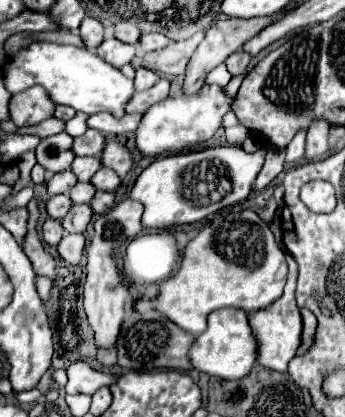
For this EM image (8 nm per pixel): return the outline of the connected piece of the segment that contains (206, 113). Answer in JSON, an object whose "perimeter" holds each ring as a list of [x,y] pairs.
{"perimeter":[[[204,84],[196,94],[180,92],[178,96],[168,96],[166,100],[148,108],[144,114],[136,132],[136,146],[142,154],[160,154],[180,152],[182,148],[206,142],[222,126],[222,120],[232,110],[232,104],[234,98],[230,98],[218,84]]]}

